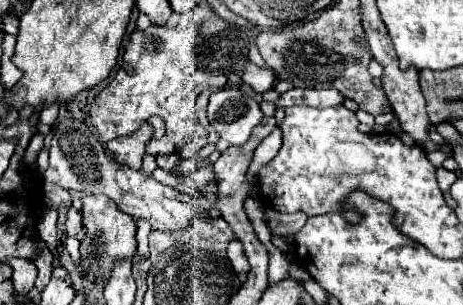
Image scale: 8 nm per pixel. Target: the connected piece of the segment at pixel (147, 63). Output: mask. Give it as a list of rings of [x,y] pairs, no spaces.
[[[150,25],[148,29],[136,29],[130,35],[116,77],[108,83],[108,87],[100,91],[90,107],[92,123],[96,125],[104,143],[116,137],[134,135],[150,115],[164,119],[166,135],[162,139],[150,139],[146,143],[148,155],[156,157],[178,153],[188,143],[188,139],[196,135],[196,99],[202,89],[228,81],[225,74],[217,71],[199,72],[194,56],[197,36],[196,25],[191,26],[190,30],[184,27]]]

